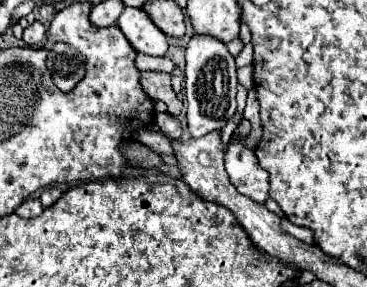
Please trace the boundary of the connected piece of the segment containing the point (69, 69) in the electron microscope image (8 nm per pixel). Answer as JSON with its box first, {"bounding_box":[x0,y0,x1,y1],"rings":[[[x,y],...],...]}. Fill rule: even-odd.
{"bounding_box":[47,45,85,91],"rings":[[[57,45],[47,55],[47,69],[53,75],[55,85],[61,91],[71,91],[85,75],[85,63],[81,55],[71,55],[73,51],[69,49],[69,55],[63,51],[57,51]]]}

